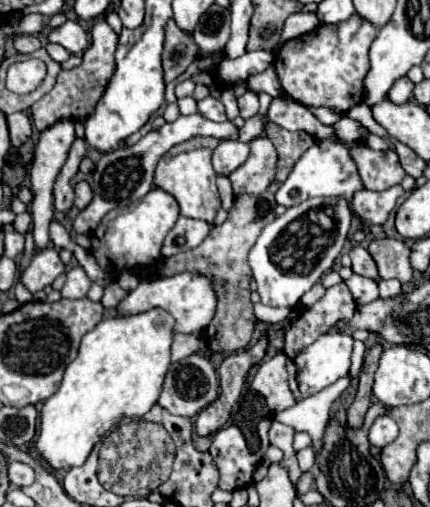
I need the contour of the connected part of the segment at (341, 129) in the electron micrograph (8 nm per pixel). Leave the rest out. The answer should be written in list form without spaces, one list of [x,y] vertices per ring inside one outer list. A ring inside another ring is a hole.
[[[342,115],[342,121],[334,123],[334,131],[336,137],[348,137],[348,141],[360,141],[364,135],[364,127],[348,115]]]

